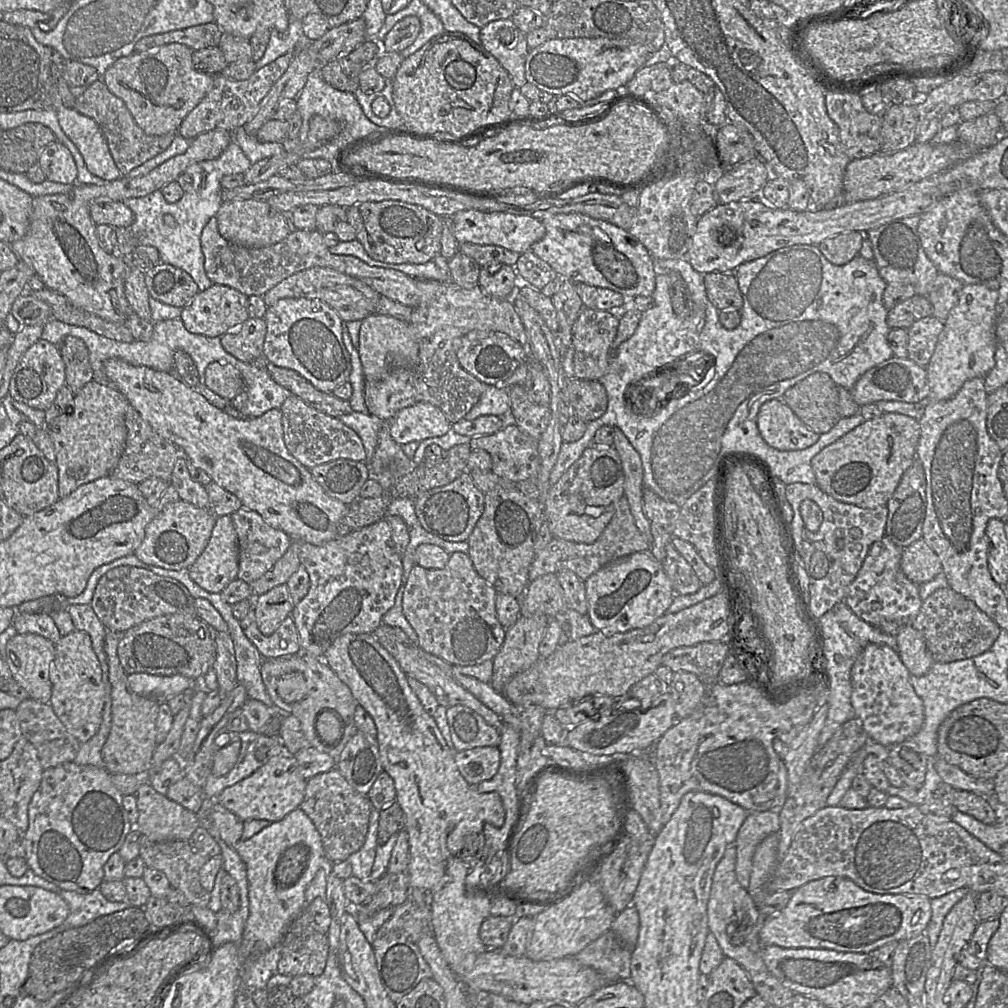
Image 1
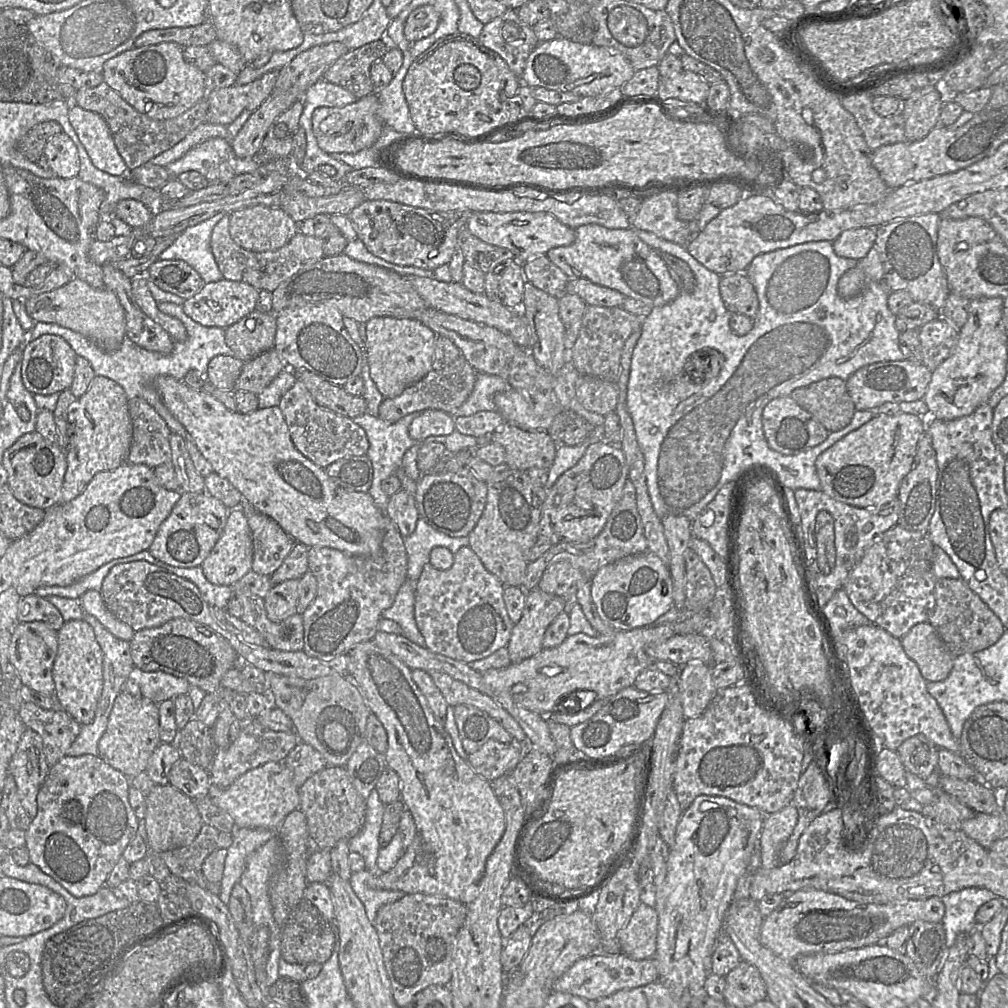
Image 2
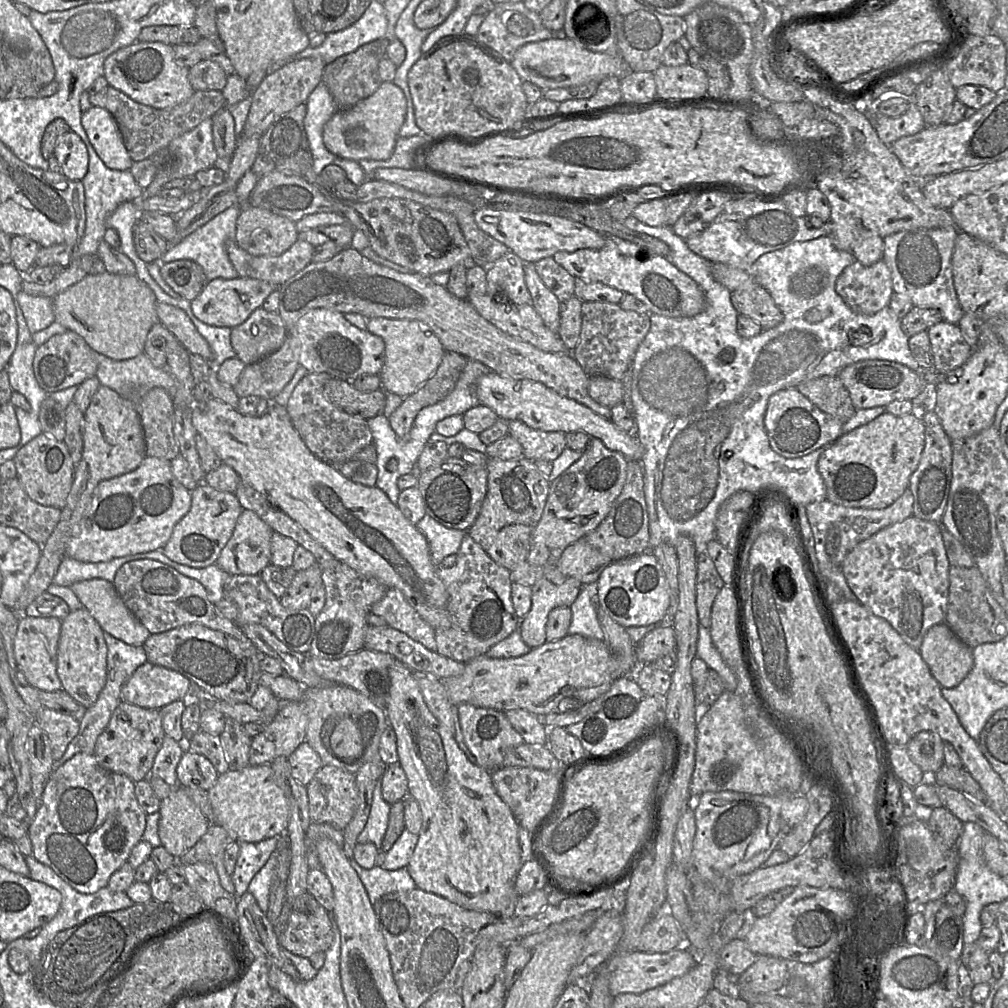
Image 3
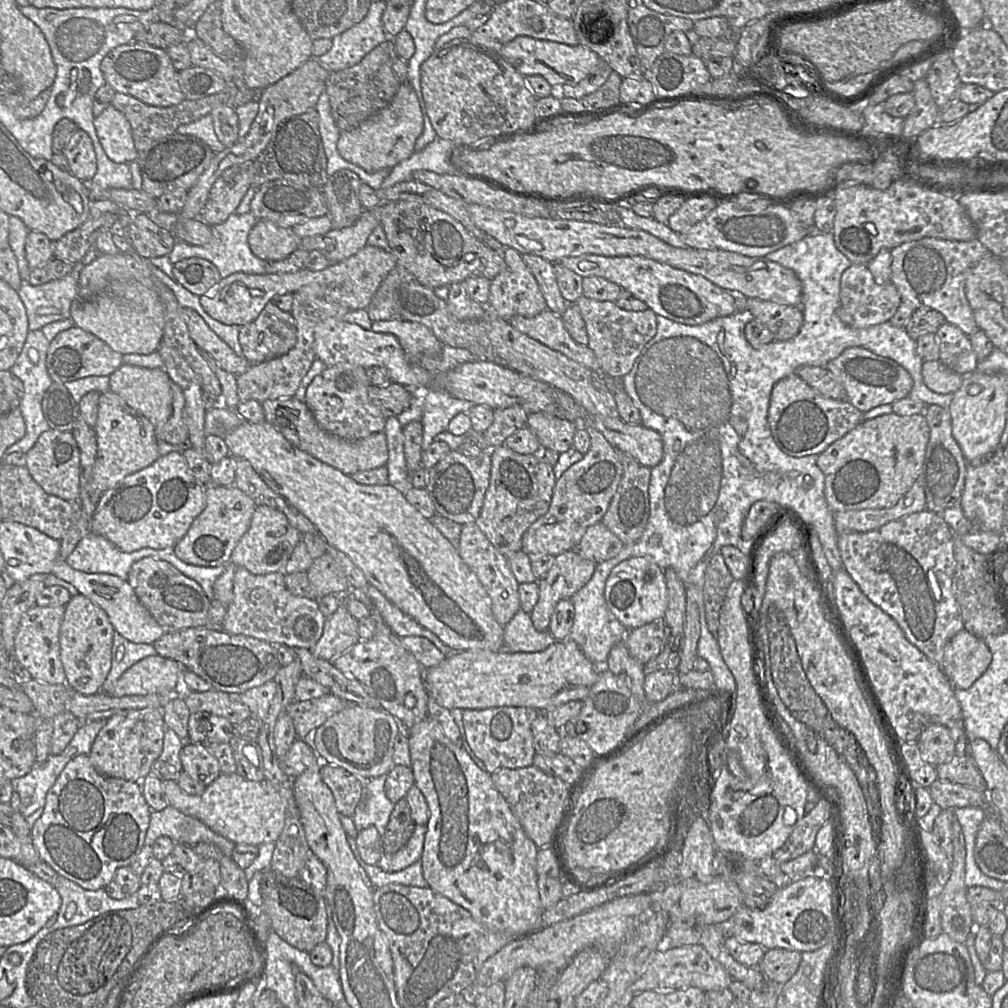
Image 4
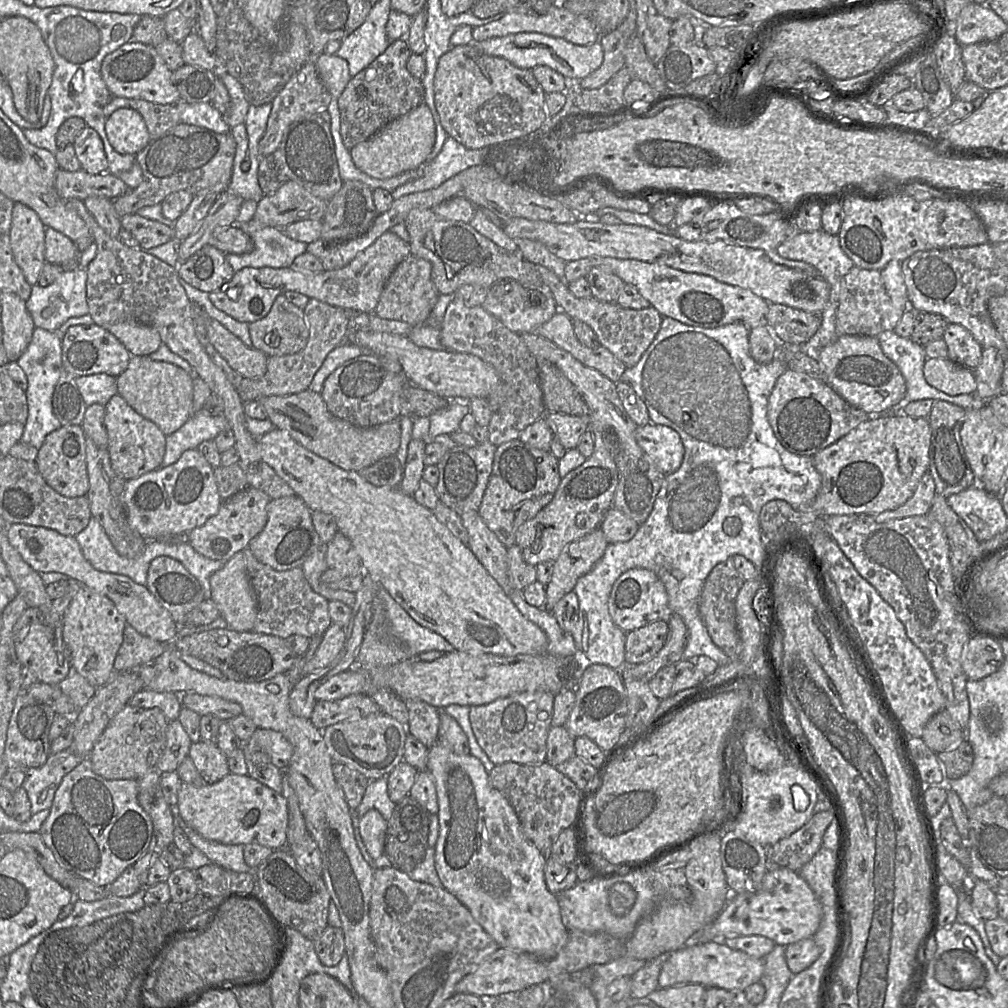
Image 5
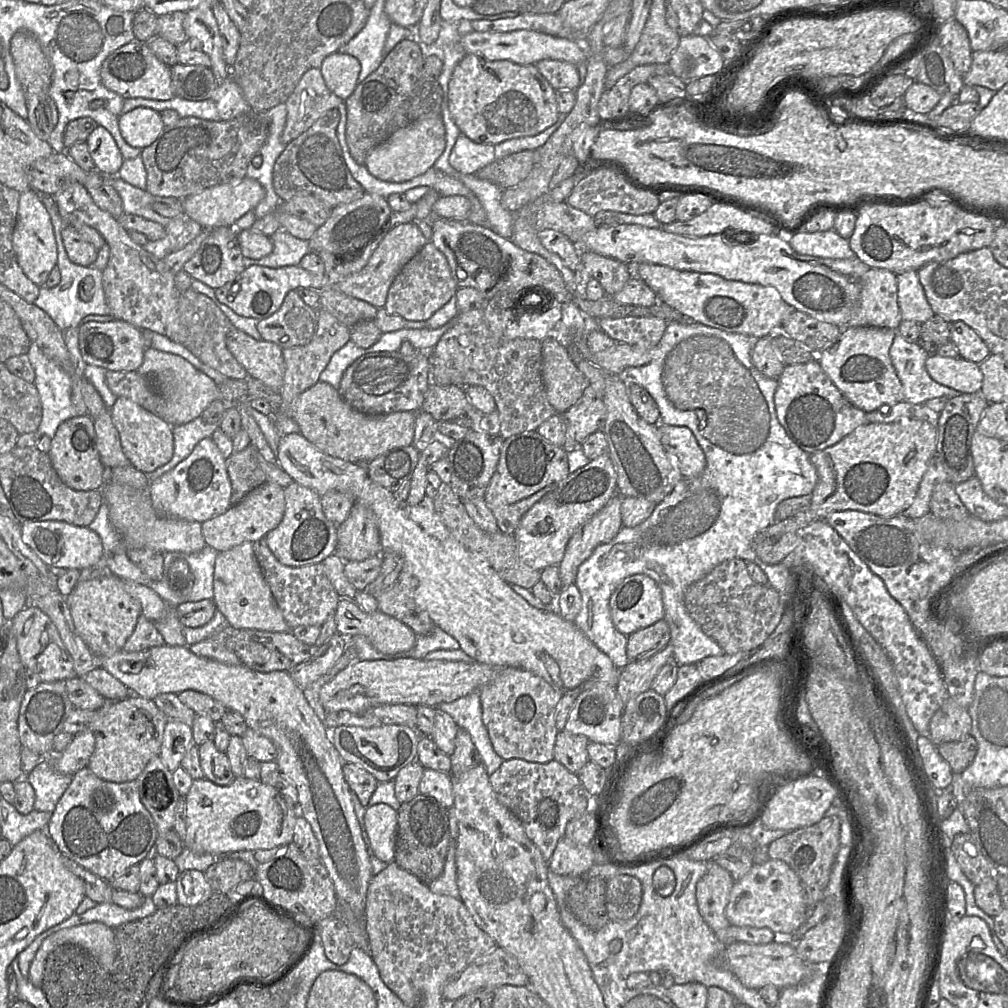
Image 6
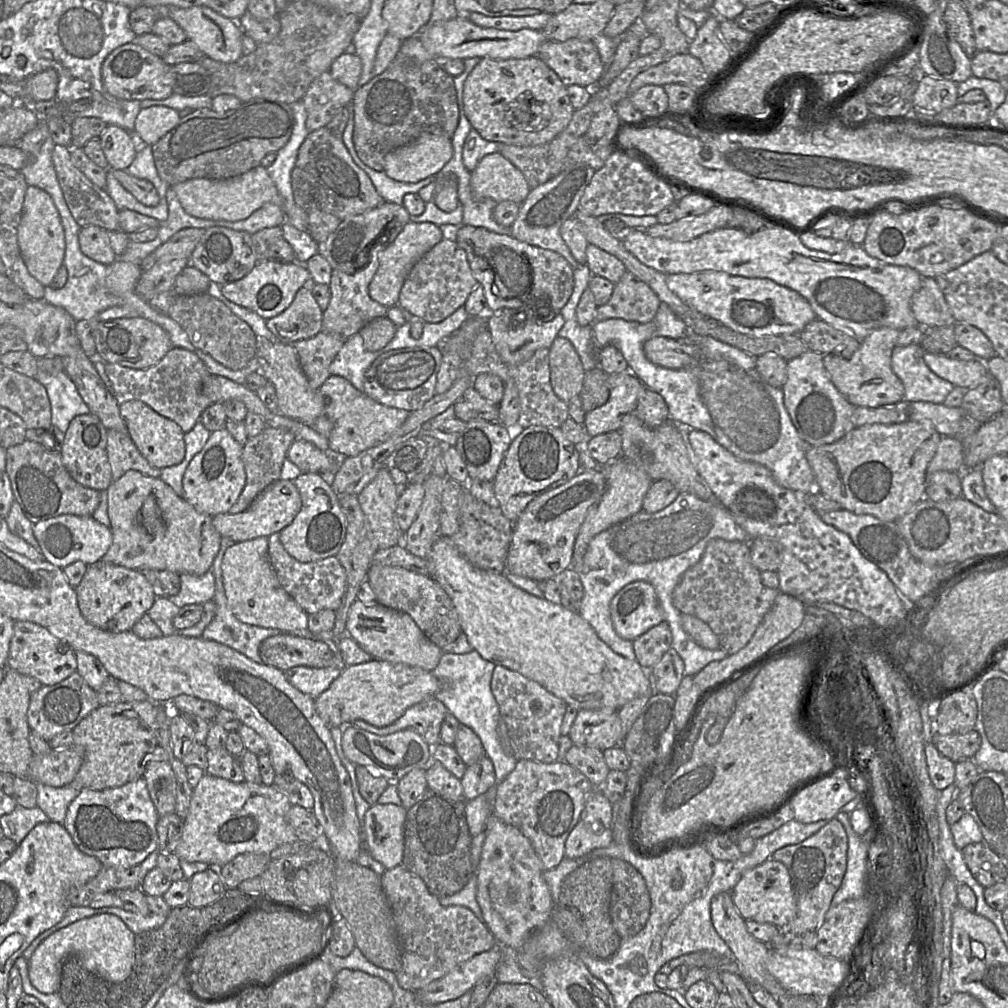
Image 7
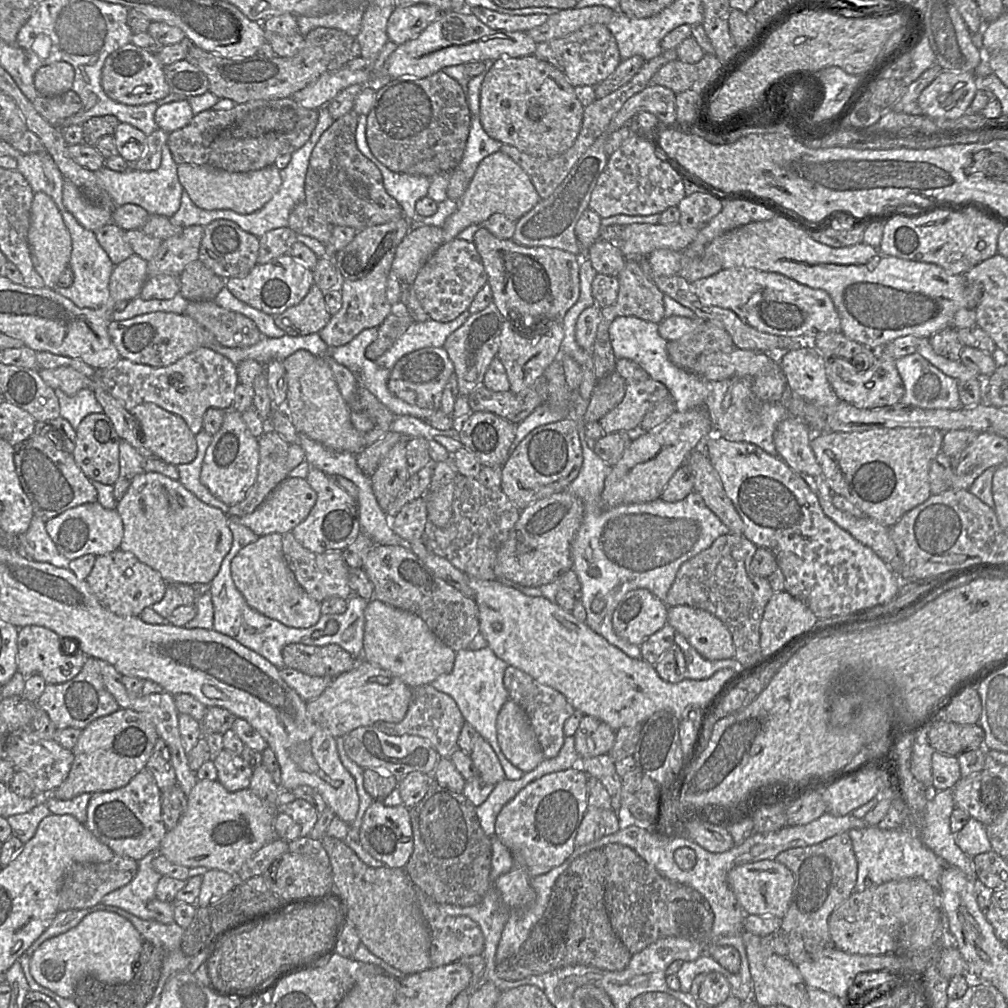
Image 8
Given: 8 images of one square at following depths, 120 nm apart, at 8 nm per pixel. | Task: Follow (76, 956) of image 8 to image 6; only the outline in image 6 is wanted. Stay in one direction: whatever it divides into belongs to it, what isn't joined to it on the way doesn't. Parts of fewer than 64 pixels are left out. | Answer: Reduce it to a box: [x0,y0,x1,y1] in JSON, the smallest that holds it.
[29,922,118,988]

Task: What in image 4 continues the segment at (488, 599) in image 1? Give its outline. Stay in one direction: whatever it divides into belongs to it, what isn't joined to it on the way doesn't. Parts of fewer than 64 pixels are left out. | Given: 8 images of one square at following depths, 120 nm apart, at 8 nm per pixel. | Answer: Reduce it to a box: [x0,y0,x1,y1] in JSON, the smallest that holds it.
[458,522,520,627]

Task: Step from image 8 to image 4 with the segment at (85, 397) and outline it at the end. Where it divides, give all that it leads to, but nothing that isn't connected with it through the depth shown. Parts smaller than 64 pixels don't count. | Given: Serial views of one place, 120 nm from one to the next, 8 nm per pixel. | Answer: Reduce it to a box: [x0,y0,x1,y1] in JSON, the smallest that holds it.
[5,330,53,456]

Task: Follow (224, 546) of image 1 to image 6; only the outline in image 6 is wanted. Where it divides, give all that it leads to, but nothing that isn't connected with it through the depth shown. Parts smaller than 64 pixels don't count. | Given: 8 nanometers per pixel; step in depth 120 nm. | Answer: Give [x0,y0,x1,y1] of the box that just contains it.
[264,482,338,567]

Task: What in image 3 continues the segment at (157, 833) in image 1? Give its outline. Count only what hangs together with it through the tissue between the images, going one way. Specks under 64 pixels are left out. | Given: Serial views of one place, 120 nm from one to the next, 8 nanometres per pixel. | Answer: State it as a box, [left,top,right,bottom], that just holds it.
[159,787,211,858]

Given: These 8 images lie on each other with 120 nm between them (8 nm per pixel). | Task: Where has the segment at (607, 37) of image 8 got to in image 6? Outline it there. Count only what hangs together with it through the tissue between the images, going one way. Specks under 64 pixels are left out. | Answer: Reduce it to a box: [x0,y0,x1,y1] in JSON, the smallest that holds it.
[535,59,580,91]

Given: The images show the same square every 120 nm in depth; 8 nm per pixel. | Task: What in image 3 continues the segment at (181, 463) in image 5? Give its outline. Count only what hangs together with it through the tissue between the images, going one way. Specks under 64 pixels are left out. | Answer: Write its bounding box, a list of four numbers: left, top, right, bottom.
[66,457,191,563]

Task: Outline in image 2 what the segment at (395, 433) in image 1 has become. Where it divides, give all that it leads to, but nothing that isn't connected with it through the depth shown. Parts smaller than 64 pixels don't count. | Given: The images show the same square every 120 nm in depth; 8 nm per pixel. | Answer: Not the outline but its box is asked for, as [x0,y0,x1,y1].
[409,409,455,442]

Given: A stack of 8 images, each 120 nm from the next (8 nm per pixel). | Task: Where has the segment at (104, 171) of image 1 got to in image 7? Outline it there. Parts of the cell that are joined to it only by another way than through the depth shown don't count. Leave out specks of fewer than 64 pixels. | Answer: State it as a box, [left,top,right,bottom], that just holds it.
[134,105,180,145]

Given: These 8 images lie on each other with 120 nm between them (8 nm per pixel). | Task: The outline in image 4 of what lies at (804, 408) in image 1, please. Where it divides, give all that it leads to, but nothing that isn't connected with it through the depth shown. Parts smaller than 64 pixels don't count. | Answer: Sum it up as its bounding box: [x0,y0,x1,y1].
[795,366,847,400]

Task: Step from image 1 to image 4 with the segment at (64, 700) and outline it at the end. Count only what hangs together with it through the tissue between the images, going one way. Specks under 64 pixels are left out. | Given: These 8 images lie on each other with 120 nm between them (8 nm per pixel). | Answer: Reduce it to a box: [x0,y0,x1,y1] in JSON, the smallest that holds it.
[60,594,114,696]

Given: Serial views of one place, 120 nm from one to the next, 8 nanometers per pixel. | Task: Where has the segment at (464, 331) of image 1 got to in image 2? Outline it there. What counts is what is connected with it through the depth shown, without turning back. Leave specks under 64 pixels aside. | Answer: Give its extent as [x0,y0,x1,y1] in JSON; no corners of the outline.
[379,336,477,423]

